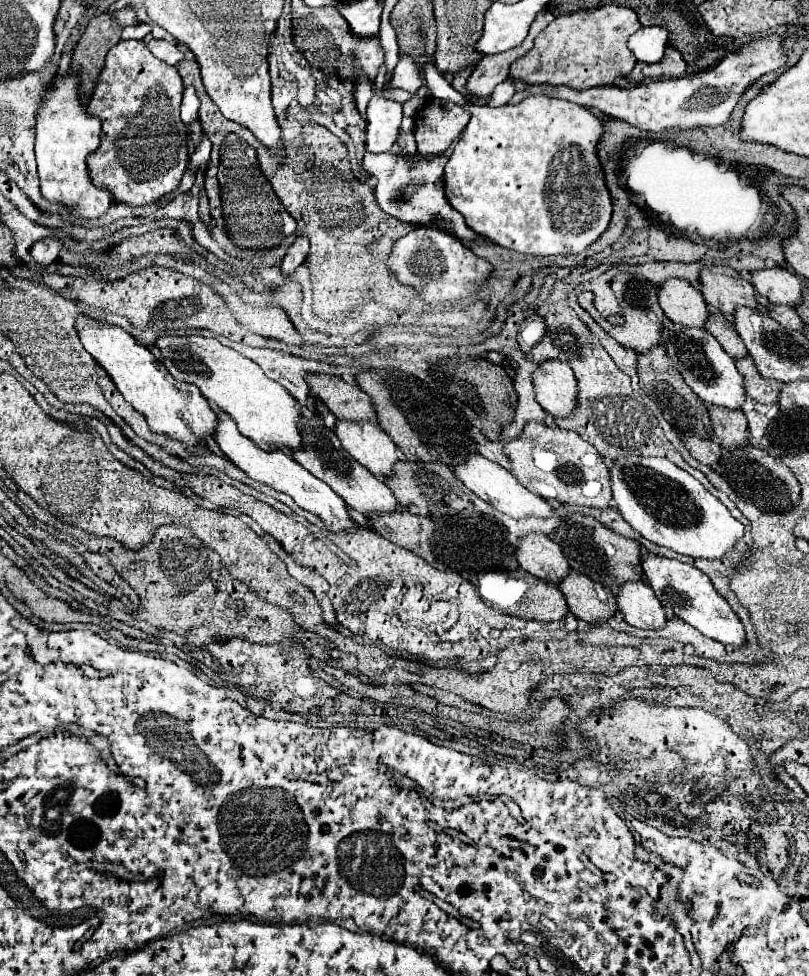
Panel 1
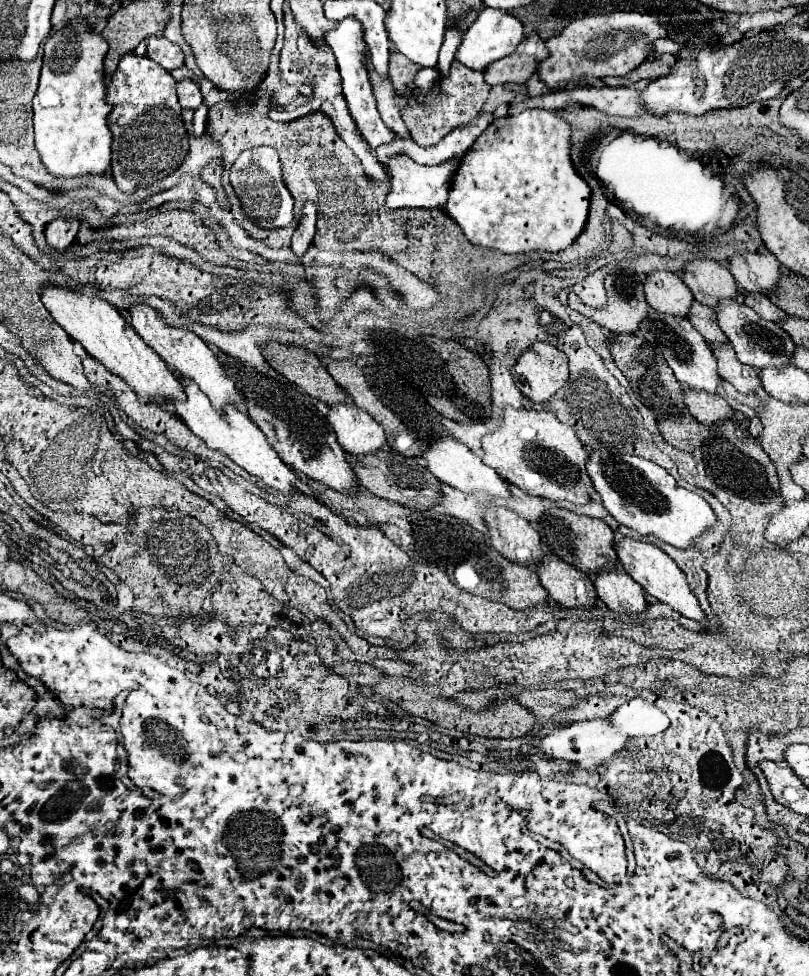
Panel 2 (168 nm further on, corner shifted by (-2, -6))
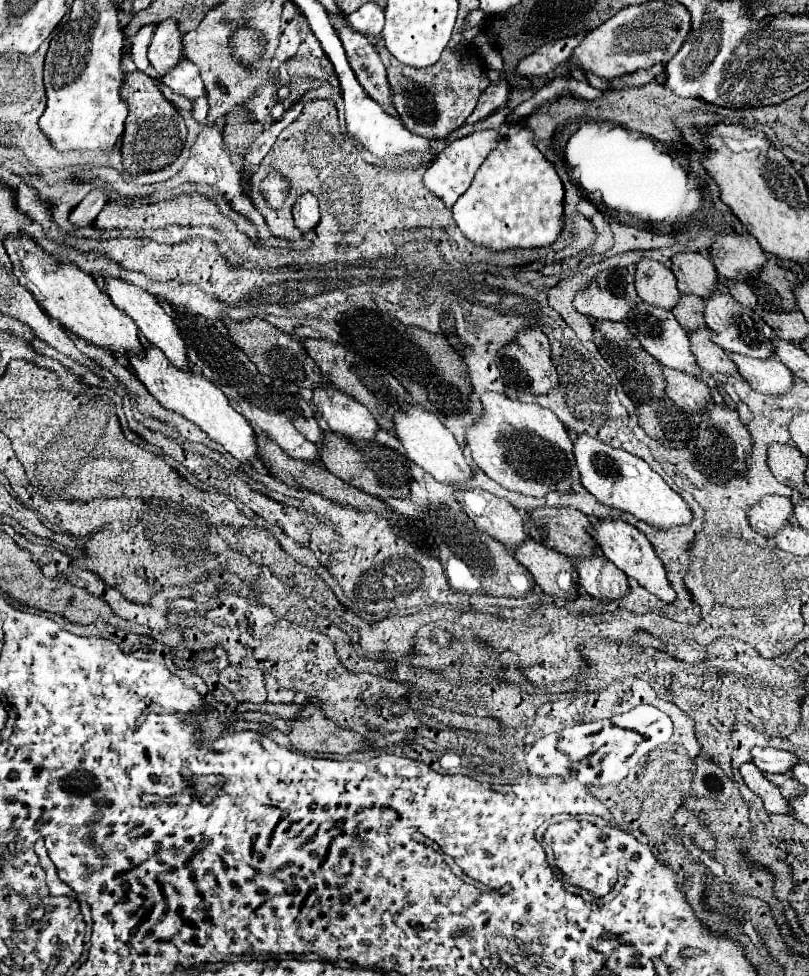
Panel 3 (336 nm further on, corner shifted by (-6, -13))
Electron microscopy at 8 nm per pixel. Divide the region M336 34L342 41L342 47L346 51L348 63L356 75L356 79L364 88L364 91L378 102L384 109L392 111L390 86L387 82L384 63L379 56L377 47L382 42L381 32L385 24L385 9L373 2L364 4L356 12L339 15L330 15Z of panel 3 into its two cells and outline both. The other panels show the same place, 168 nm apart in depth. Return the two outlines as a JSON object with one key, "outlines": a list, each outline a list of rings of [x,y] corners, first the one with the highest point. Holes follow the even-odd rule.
{"outlines":[[[[369,2],[356,12],[343,14],[343,17],[353,31],[368,37],[375,47],[382,42],[381,32],[385,24],[385,9],[378,4]]],[[[342,14],[330,15],[330,17],[336,34],[342,41],[342,47],[346,51],[348,63],[350,63],[356,79],[374,101],[384,109],[392,111],[390,86],[377,47],[368,37],[353,31]]]]}

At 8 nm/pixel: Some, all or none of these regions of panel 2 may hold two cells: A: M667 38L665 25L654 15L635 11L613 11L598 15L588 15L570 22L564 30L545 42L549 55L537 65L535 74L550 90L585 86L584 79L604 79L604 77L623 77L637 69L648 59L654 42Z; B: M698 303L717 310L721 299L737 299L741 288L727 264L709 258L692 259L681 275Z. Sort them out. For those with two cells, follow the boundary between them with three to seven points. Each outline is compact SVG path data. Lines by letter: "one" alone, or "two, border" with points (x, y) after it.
A: one
B: one

